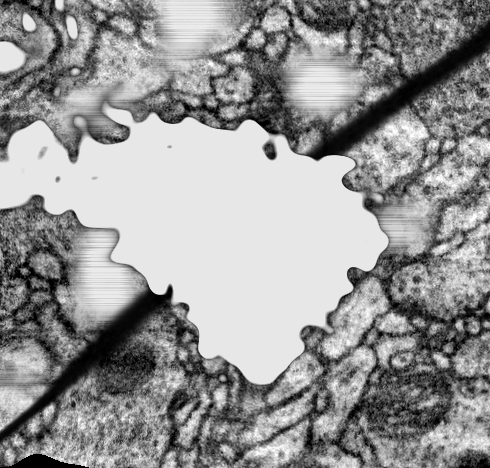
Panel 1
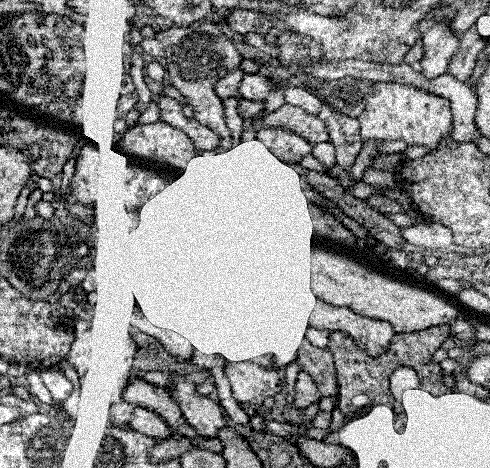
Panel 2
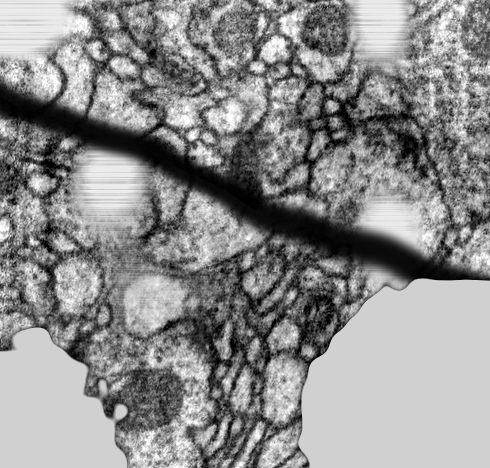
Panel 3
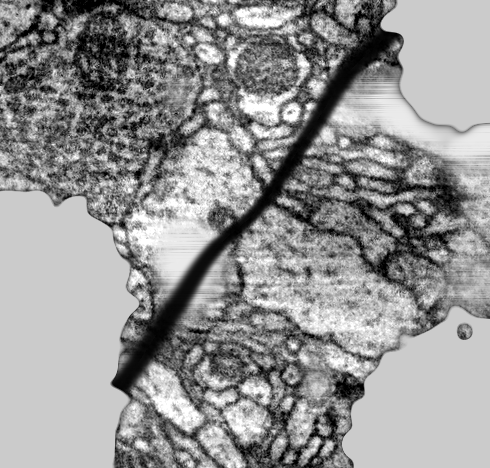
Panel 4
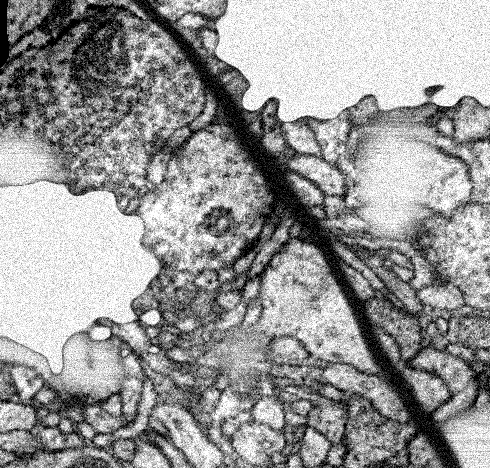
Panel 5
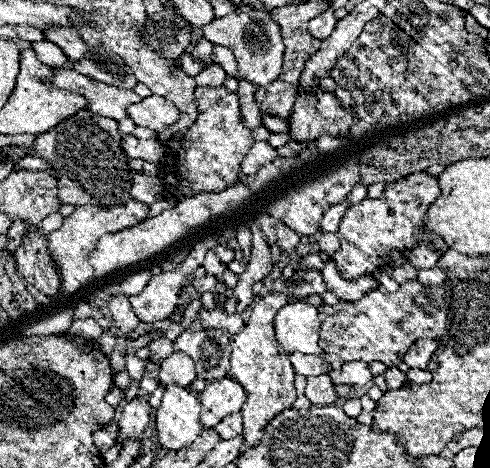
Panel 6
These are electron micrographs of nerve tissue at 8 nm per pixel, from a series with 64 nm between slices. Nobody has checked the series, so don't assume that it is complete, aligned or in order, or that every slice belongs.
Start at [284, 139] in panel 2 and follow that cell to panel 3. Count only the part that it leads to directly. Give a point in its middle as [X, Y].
[229, 117]

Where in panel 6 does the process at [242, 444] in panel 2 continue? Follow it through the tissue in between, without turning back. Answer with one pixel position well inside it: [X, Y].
[221, 397]

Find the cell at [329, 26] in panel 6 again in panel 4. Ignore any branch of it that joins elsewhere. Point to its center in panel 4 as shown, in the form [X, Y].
[209, 54]

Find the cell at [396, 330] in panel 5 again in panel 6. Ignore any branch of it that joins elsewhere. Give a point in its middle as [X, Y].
[35, 263]

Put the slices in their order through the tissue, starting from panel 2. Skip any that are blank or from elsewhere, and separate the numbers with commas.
2, 5, 4, 1, 3, 6

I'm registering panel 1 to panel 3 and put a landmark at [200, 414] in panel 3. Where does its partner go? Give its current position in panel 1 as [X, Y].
[169, 378]

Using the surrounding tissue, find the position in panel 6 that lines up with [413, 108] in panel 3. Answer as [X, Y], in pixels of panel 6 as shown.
[347, 123]

